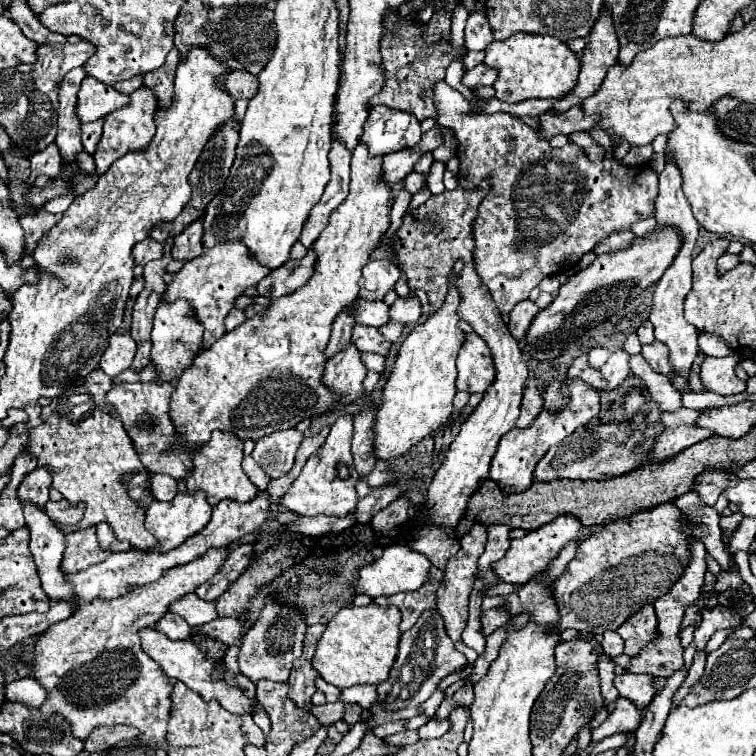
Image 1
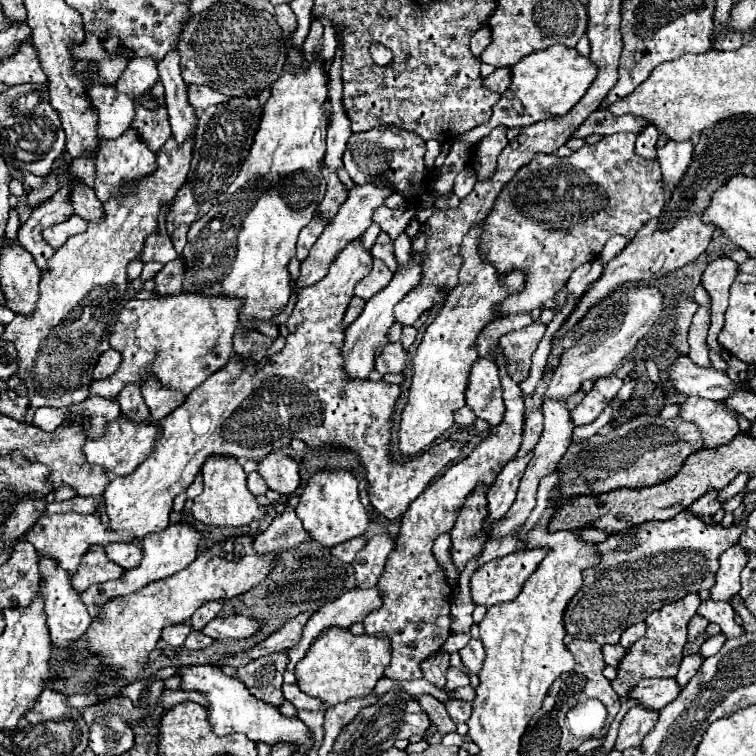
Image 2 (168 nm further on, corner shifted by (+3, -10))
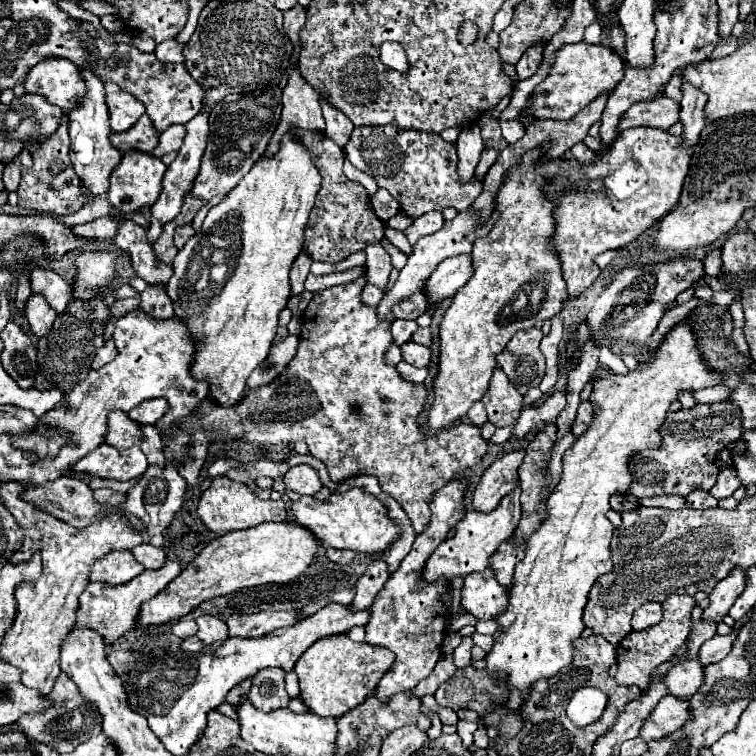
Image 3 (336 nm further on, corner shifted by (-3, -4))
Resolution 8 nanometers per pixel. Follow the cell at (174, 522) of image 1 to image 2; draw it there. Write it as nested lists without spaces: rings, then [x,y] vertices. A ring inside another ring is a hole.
[[[172,522],[172,524],[168,524],[168,528],[164,528],[164,532],[154,532],[152,536],[144,536],[144,540],[142,540],[142,548],[144,548],[142,554],[144,556],[136,568],[124,570],[124,576],[120,576],[120,580],[108,580],[104,584],[94,584],[86,592],[82,592],[82,602],[86,604],[90,616],[98,616],[100,604],[112,596],[136,592],[154,580],[168,578],[168,576],[180,572],[182,568],[186,568],[196,558],[198,544],[200,544],[200,532],[186,522]]]

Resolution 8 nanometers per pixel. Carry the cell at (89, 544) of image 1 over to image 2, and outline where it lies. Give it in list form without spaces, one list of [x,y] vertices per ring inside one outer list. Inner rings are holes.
[[[92,548],[92,552],[84,554],[84,560],[80,562],[80,568],[72,574],[70,582],[76,592],[88,590],[92,584],[100,584],[106,580],[120,578],[124,568],[114,564],[106,558],[104,548]]]

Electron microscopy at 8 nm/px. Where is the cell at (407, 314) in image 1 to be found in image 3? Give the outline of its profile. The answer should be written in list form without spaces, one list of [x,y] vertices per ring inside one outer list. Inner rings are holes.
[[[460,254],[454,258],[446,258],[436,266],[432,276],[424,286],[426,302],[438,304],[444,298],[452,298],[474,274],[472,254]]]

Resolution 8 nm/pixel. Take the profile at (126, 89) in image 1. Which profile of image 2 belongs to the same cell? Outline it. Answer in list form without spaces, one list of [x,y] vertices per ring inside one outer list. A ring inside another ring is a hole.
[[[134,58],[118,78],[116,90],[134,98],[136,92],[146,92],[156,82],[156,78],[158,70],[152,58]]]

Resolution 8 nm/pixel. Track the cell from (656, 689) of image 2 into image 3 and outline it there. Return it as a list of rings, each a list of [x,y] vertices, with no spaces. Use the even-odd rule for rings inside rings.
[[[694,658],[674,666],[674,670],[670,670],[664,680],[672,696],[690,698],[690,694],[696,694],[698,688],[702,686],[702,678],[704,678],[704,666],[698,662],[698,658]]]

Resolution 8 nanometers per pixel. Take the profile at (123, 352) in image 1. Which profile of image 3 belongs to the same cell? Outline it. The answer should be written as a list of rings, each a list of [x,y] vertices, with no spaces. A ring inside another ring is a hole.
[[[108,340],[102,348],[98,348],[96,350],[96,356],[94,356],[94,360],[92,360],[92,368],[102,368],[104,364],[108,364],[108,362],[112,362],[114,358],[116,358],[116,354],[118,354],[118,350],[116,350],[116,346],[114,346],[114,342],[112,340]]]

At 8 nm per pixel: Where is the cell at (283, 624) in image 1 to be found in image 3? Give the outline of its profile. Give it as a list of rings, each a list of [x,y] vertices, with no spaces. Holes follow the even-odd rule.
[[[278,668],[260,670],[252,678],[252,688],[248,692],[248,698],[254,704],[254,708],[262,712],[286,708],[290,696],[284,690],[284,672]]]

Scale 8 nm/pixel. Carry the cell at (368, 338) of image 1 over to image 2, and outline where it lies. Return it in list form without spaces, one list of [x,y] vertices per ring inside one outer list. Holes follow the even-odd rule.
[[[388,342],[382,350],[376,350],[374,366],[380,374],[386,372],[402,372],[406,366],[406,350],[400,342]]]

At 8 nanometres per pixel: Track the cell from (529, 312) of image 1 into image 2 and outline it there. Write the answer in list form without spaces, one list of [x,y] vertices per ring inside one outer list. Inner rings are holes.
[[[534,322],[522,330],[508,332],[500,338],[500,348],[508,360],[508,374],[512,380],[522,382],[530,372],[530,358],[542,340],[546,326],[542,322]]]

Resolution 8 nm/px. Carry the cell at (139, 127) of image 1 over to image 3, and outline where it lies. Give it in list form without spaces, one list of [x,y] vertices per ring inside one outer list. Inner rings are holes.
[[[136,150],[126,152],[122,156],[122,162],[116,166],[116,170],[110,176],[110,192],[108,192],[110,204],[122,212],[140,212],[142,206],[152,206],[162,192],[164,172],[166,166],[162,164],[162,160],[154,158],[152,154]]]

